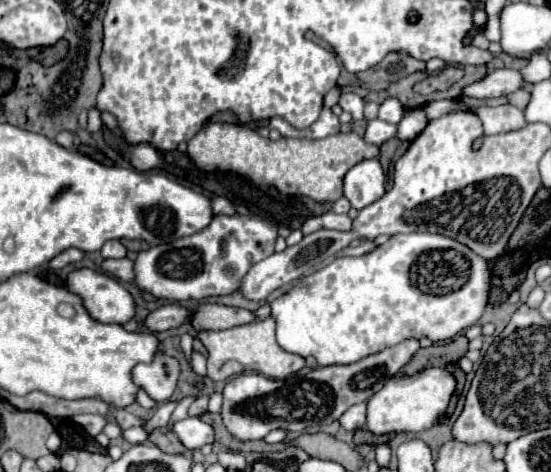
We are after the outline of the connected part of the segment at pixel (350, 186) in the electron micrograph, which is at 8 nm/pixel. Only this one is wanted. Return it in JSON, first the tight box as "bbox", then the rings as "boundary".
{"bbox":[343,159,385,209],"boundary":[[[365,159],[351,167],[343,179],[343,195],[351,207],[363,209],[385,193],[385,173],[377,159]]]}

